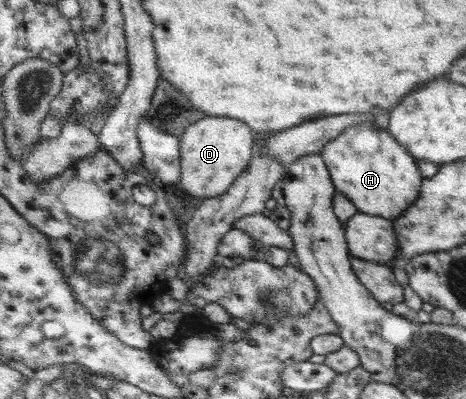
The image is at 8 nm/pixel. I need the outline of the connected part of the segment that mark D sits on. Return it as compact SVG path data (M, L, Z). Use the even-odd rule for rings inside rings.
M205 117L189 125L182 143L182 181L187 193L198 199L220 196L231 189L254 158L255 134L242 120Z

